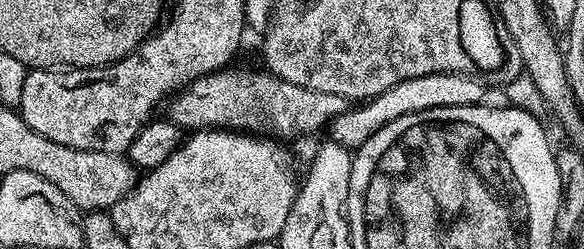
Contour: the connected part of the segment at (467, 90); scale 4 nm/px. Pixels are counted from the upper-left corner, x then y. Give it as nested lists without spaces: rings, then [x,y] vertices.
[[[435,73],[418,75],[414,79],[402,79],[402,83],[394,83],[394,87],[355,104],[333,121],[329,121],[326,133],[334,143],[355,151],[362,147],[362,143],[366,143],[366,139],[370,139],[370,135],[382,131],[386,123],[402,119],[402,115],[435,110],[438,107],[470,107],[481,104],[485,100],[484,84],[483,80],[467,73]]]

